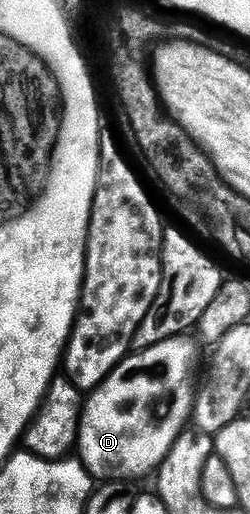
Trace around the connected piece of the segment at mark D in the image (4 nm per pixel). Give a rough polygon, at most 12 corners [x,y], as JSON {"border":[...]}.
{"border":[[198,342],[130,352],[77,444],[105,483],[156,474],[194,412]]}

